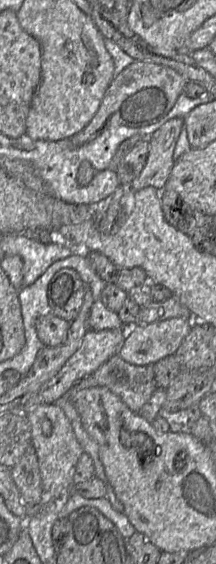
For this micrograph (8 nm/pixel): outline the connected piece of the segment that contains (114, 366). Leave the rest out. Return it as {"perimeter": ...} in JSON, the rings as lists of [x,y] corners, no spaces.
{"perimeter":[[[118,354],[112,356],[92,374],[79,380],[73,390],[91,387],[105,387],[117,395],[133,412],[138,413],[157,389],[153,365],[136,366],[124,361]]]}

